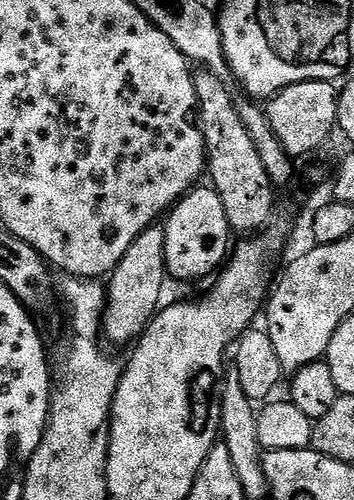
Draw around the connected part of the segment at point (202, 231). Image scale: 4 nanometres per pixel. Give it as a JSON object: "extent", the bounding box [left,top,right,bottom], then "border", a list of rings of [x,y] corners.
{"extent":[163,184,230,282],"border":[[[200,184],[189,190],[172,207],[163,227],[166,268],[171,277],[176,277],[180,282],[196,282],[207,274],[215,275],[225,265],[230,254],[230,227],[226,220],[226,208],[222,208],[222,200],[211,185]]]}

